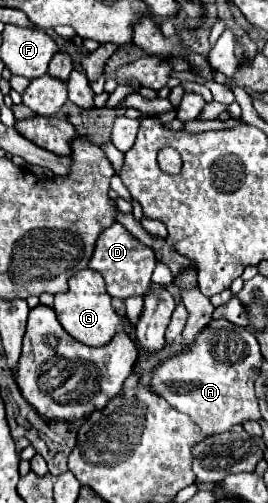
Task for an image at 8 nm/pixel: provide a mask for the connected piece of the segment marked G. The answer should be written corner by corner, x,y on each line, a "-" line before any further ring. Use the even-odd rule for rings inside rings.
85,268
83,272
77,272
75,276
71,276
69,280
69,290
63,294
55,296
55,304
53,304
57,318
61,322
61,326
77,340
81,340
83,344
89,346
103,346
107,344
119,326
119,314
115,312
115,308
111,306
111,296
105,290
105,280
99,272
93,272
91,268

